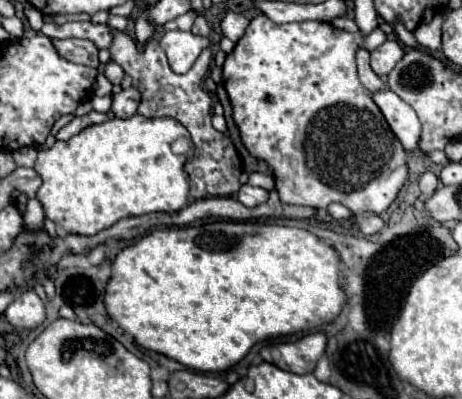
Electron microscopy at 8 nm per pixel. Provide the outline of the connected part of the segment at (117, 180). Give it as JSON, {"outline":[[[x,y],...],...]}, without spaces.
{"outline":[[[134,114],[130,118],[110,118],[102,124],[88,126],[66,142],[58,140],[54,146],[38,150],[34,170],[42,176],[42,186],[36,198],[42,202],[46,218],[60,224],[68,234],[94,236],[128,216],[180,210],[188,200],[190,188],[184,164],[192,158],[192,150],[184,156],[172,152],[172,142],[180,136],[188,138],[188,130],[174,118],[146,118]]]}

